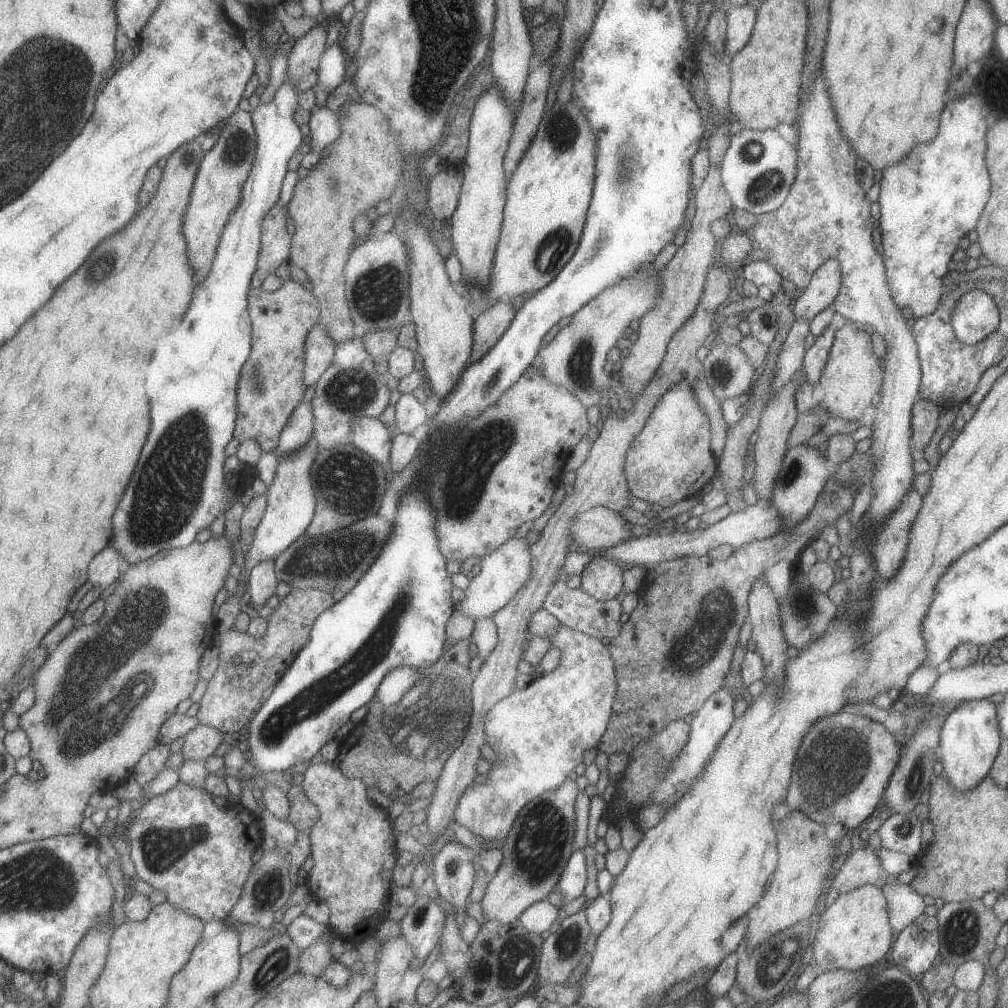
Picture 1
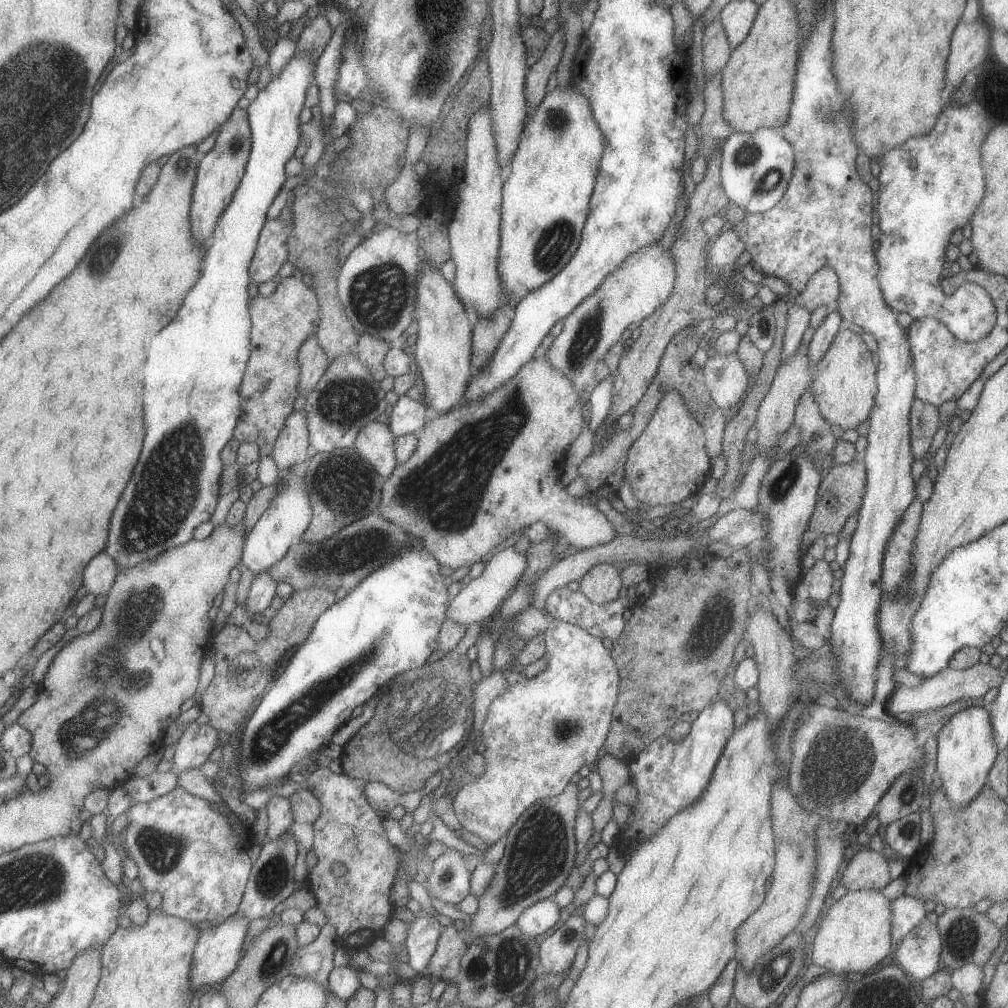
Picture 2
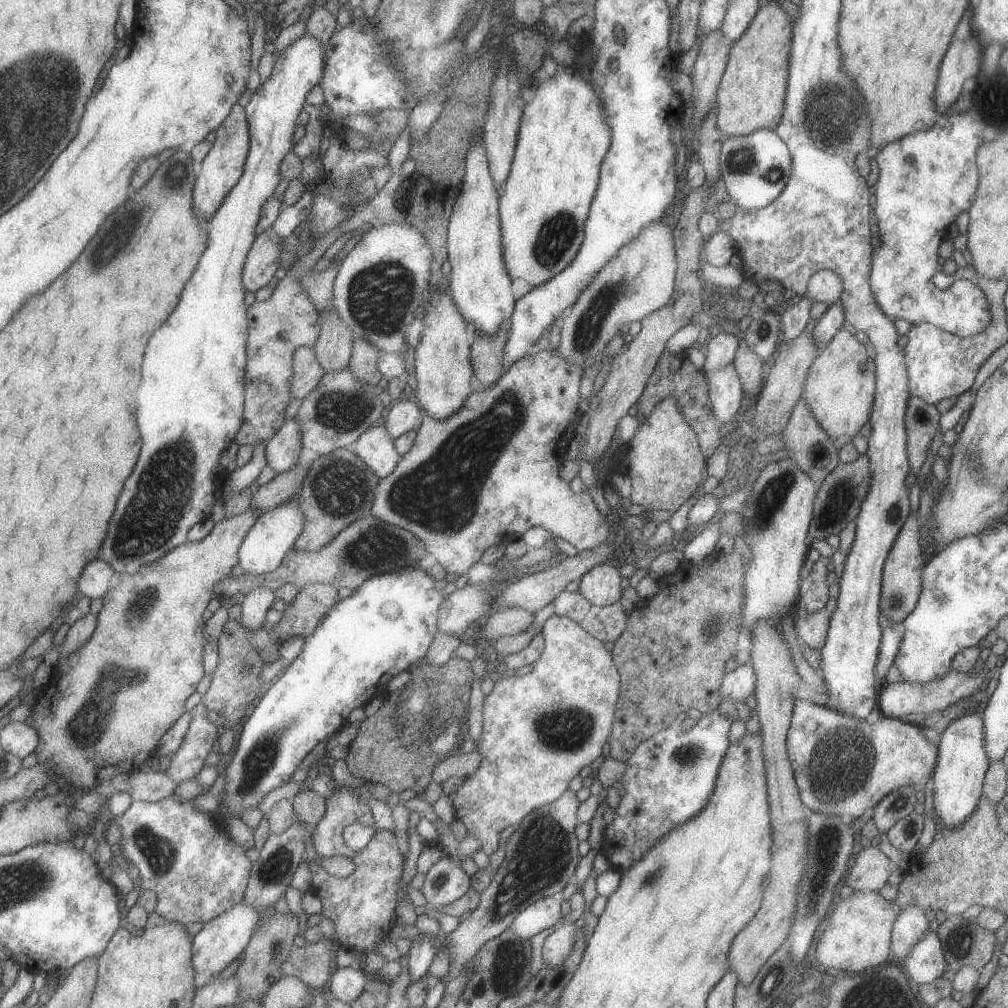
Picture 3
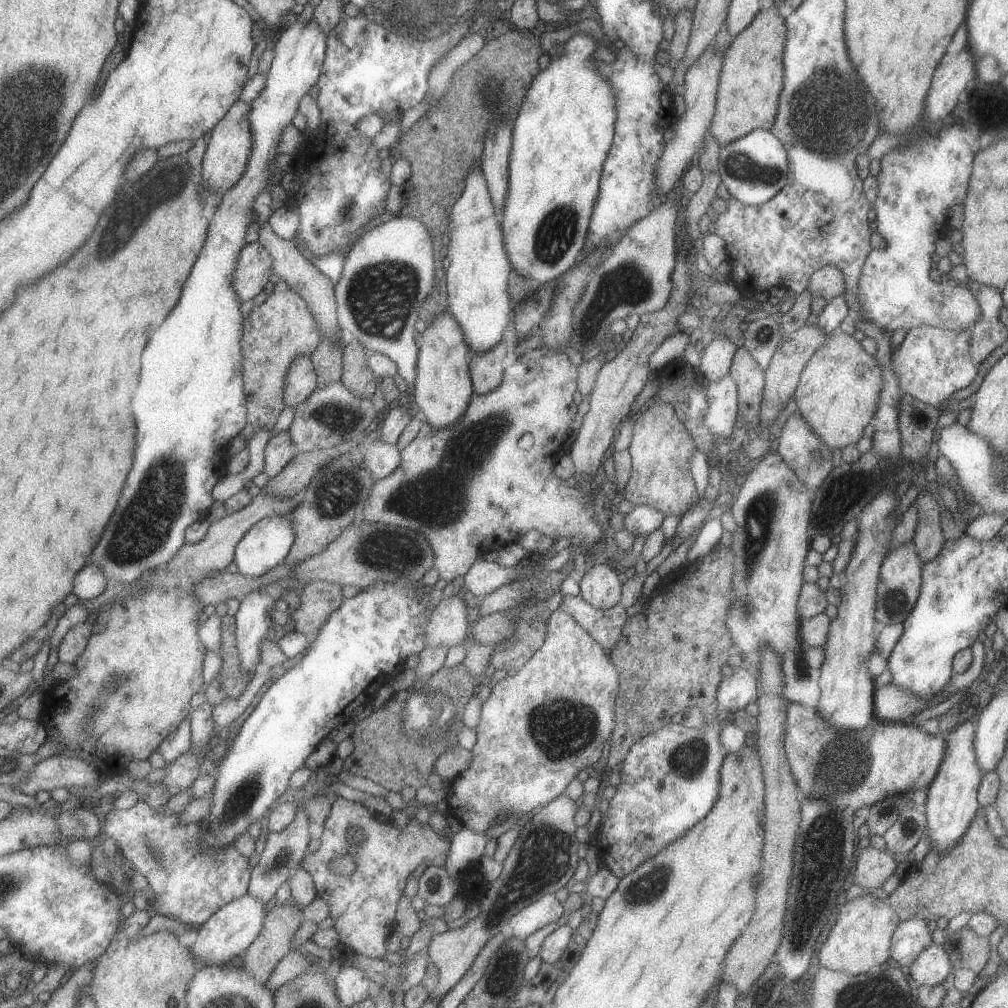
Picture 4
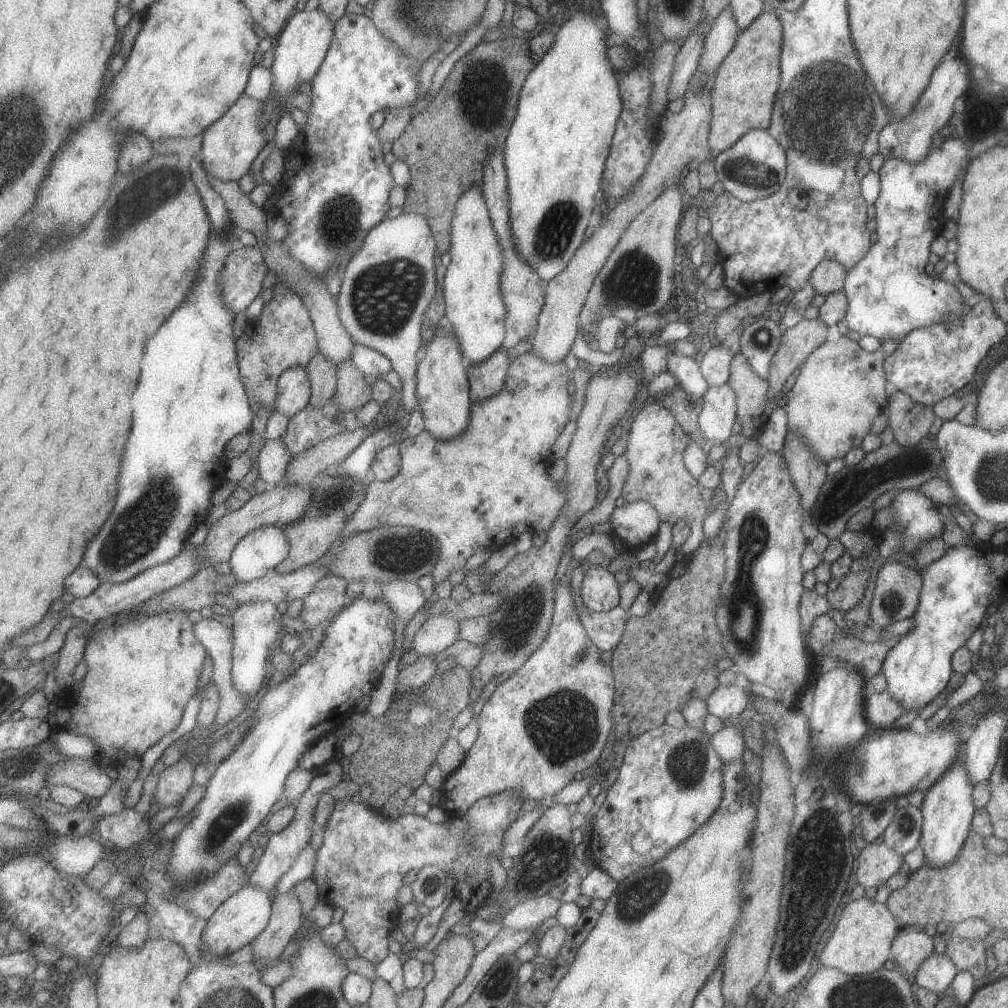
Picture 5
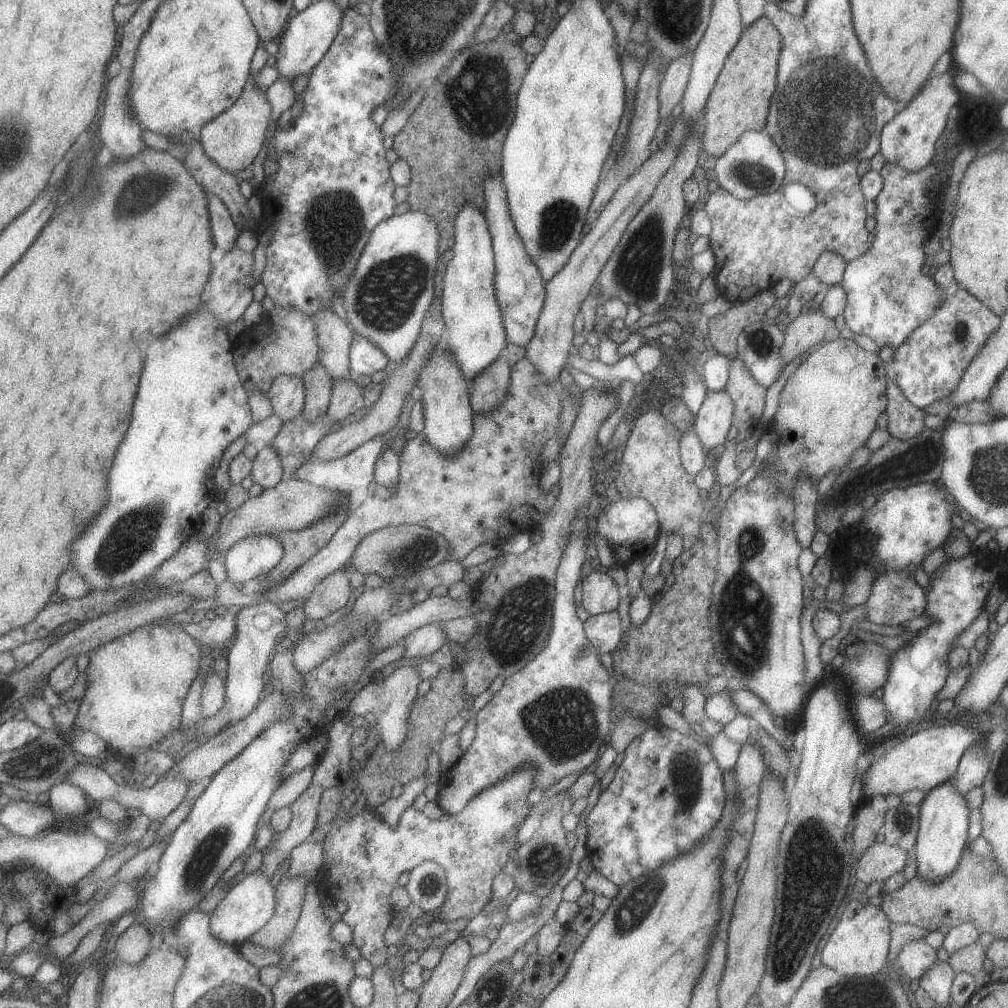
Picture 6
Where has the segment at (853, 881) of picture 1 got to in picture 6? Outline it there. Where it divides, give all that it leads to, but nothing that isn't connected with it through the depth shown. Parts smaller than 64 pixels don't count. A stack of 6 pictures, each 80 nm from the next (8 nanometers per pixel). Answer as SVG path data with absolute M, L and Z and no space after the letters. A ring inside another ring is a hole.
M873 843L860 856L854 869L854 880L872 884L877 880L886 881L904 870L910 860L910 852L890 844Z

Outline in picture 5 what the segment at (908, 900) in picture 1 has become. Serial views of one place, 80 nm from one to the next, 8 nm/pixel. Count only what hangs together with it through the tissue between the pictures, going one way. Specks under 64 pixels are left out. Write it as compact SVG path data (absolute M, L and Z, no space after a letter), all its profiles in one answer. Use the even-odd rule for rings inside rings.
M908 926L900 928L891 947L891 957L900 971L911 979L922 962L934 952L933 938L922 927Z

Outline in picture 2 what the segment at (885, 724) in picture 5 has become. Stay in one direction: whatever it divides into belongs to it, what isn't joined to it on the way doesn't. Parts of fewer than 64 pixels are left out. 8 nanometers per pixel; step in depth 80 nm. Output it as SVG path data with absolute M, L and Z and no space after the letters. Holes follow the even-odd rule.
M976 663L970 668L960 670L953 669L948 666L944 670L937 672L933 677L923 680L923 683L916 688L908 688L904 685L897 685L895 693L885 704L885 709L893 716L897 716L900 712L910 712L914 715L924 714L930 719L937 714L942 707L952 704L957 700L979 700L984 697L988 690L999 688L1006 674L1006 668L1002 666L994 667L989 663Z

